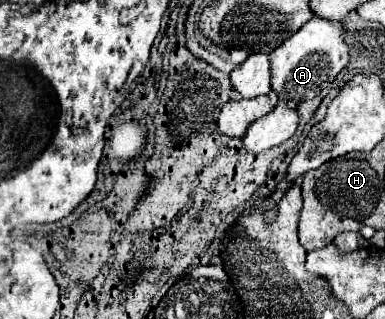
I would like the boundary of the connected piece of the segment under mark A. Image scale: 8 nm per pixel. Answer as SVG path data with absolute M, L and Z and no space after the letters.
M312 17L302 29L298 29L290 39L286 39L268 55L272 71L272 91L276 91L276 95L290 107L296 107L298 103L320 95L322 89L326 89L348 63L348 47L342 35L344 33L340 21Z

